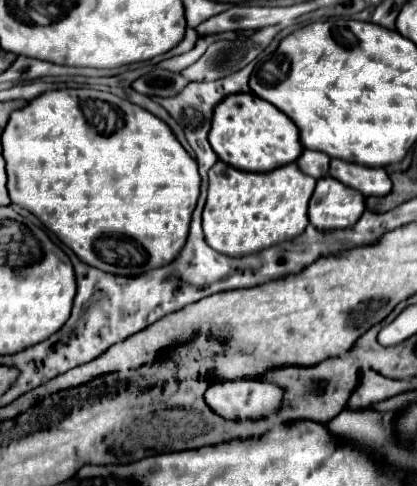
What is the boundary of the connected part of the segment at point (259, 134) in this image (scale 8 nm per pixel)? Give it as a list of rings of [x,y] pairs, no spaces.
[[[231,94],[213,110],[209,144],[219,160],[247,172],[267,172],[295,162],[303,152],[297,126],[275,106],[255,94]]]

